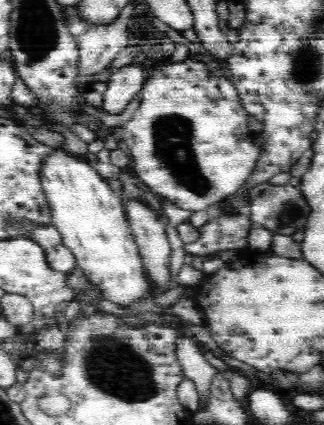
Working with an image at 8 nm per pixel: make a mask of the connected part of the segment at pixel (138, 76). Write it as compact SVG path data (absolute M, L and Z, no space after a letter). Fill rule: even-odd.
M140 60L114 70L103 94L102 107L108 114L120 114L140 92L144 84L144 68Z

